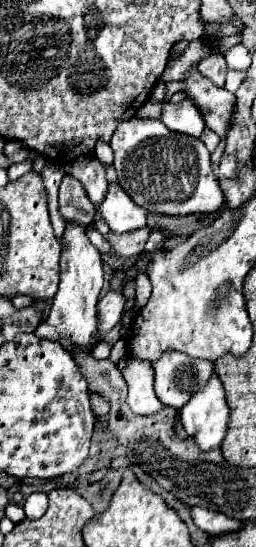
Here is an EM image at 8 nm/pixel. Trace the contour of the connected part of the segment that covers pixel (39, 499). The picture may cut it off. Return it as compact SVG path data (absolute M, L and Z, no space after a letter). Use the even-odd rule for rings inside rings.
M34 492L26 498L24 502L24 510L26 510L26 518L42 518L44 512L48 508L48 496L44 492Z

